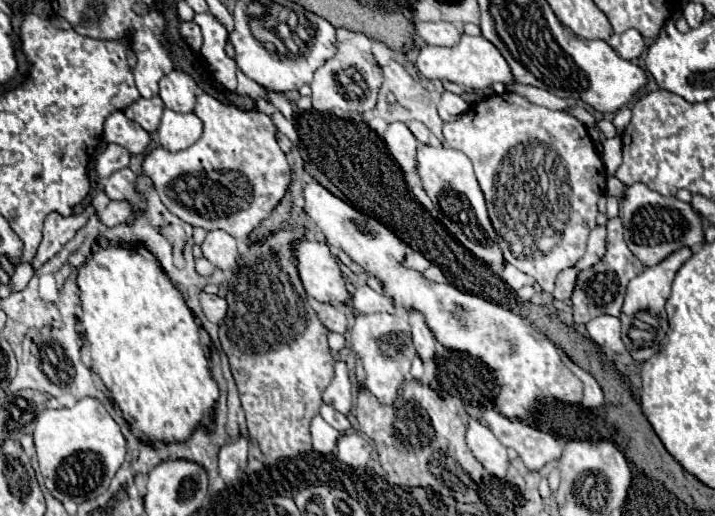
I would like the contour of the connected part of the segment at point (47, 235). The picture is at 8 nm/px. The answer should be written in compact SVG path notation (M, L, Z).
M89 203L81 213L63 217L59 213L49 213L45 217L43 225L43 241L37 249L37 255L33 259L33 267L39 269L45 261L49 261L55 253L59 253L67 241L75 237L75 233L89 221L89 217L95 213L95 207Z

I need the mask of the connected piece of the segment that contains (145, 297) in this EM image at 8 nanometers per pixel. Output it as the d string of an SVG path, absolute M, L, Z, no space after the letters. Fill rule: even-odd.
M111 243L111 247L107 251L97 251L93 253L93 257L89 259L89 263L85 263L85 267L79 271L77 275L77 285L79 285L79 297L81 297L81 307L83 307L83 317L81 317L82 331L84 331L83 345L81 347L81 358L83 363L88 366L93 373L99 375L101 383L107 387L107 395L109 399L121 409L123 417L125 419L133 419L135 427L139 429L143 441L147 443L155 443L155 441L161 441L161 443L185 443L195 429L201 429L203 427L203 419L207 415L213 415L213 407L219 399L219 387L217 383L213 381L211 377L211 371L209 371L209 361L201 349L203 346L211 345L211 339L209 334L200 328L201 343L199 343L199 325L195 323L195 315L189 311L189 307L185 305L185 299L183 295L177 291L177 287L171 283L171 279L165 275L165 271L161 271L161 265L157 261L145 261L137 251L129 251L125 247L119 247L115 243Z

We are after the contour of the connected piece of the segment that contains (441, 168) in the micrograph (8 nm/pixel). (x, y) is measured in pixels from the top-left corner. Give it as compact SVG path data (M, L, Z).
M421 145L417 153L417 175L423 181L423 187L431 201L441 211L441 223L451 231L451 235L469 249L477 259L485 261L487 265L505 267L505 257L497 241L497 233L491 225L483 191L477 183L473 165L469 157L451 147L431 147Z

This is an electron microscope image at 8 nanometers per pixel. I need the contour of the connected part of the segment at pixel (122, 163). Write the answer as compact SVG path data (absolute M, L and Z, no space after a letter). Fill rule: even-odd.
M107 145L107 149L95 159L95 171L101 179L113 175L119 169L125 169L129 165L129 151L121 145Z

